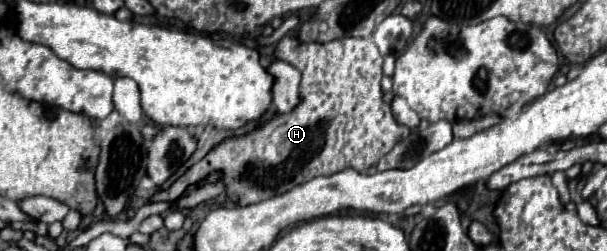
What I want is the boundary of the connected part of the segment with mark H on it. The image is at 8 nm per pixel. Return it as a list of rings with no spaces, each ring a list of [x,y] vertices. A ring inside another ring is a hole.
[[[286,36],[274,54],[276,60],[292,64],[302,74],[298,106],[288,114],[276,114],[244,136],[224,138],[168,190],[156,192],[152,202],[174,202],[188,186],[200,184],[212,172],[220,172],[228,200],[240,206],[256,204],[316,176],[332,176],[346,168],[366,174],[398,140],[410,134],[406,126],[394,120],[390,106],[382,100],[382,54],[370,40],[340,38],[326,44],[304,44]],[[268,144],[274,144],[278,154],[264,154]]]

